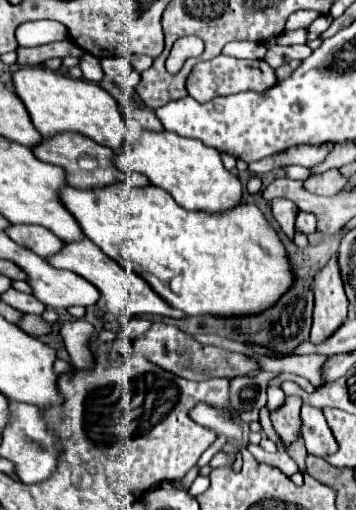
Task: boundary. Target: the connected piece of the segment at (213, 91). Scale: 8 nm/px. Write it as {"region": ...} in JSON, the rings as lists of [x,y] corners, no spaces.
{"region":[[[219,55],[215,59],[197,63],[195,69],[191,71],[189,79],[187,79],[187,91],[193,99],[197,99],[199,103],[207,103],[215,97],[221,95],[233,95],[233,93],[241,93],[241,91],[253,91],[253,93],[267,93],[267,89],[271,89],[271,85],[277,83],[275,77],[275,69],[269,67],[265,61],[249,61],[249,59],[233,59],[233,57],[225,57]]]}

